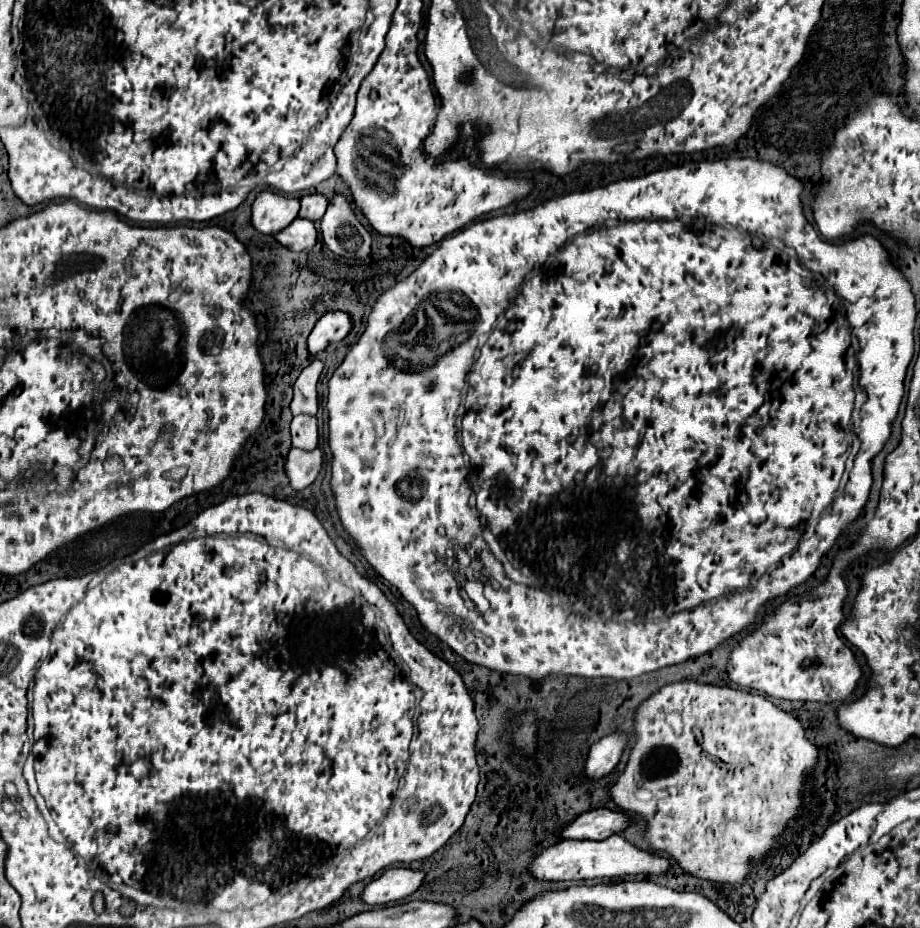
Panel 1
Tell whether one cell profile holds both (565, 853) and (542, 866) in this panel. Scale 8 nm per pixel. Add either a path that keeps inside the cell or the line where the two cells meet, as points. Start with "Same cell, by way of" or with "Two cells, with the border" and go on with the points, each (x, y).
Same cell, by way of (552, 854)

